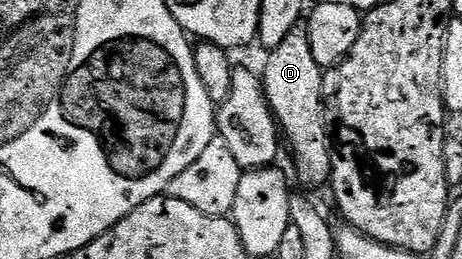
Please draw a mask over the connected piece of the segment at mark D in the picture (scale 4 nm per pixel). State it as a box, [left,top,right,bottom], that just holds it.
[260,25,330,187]

